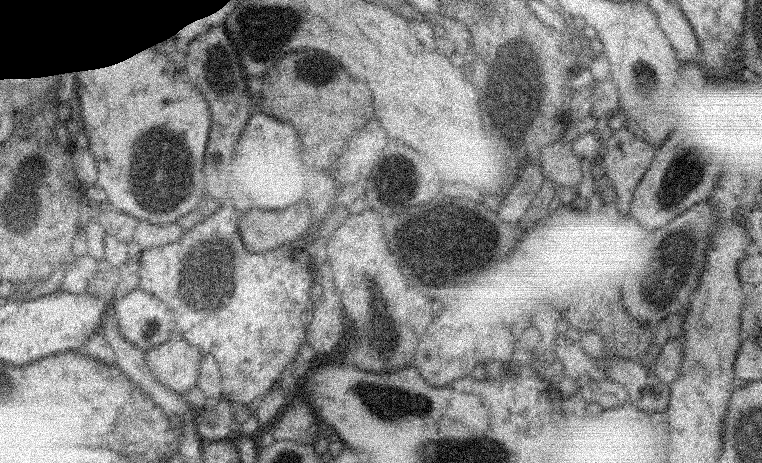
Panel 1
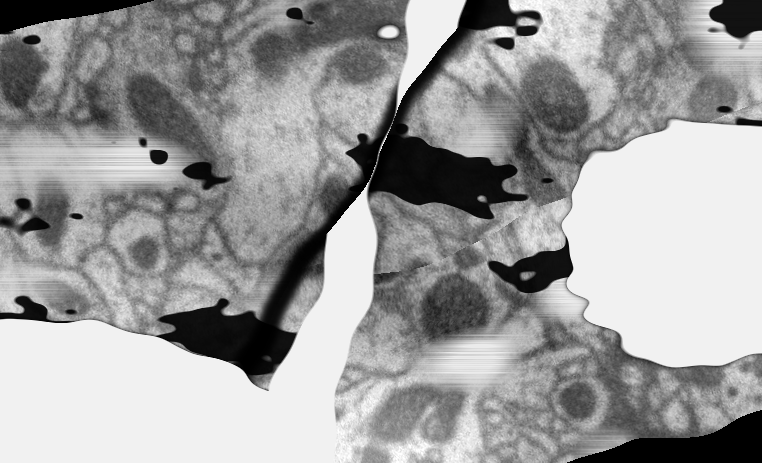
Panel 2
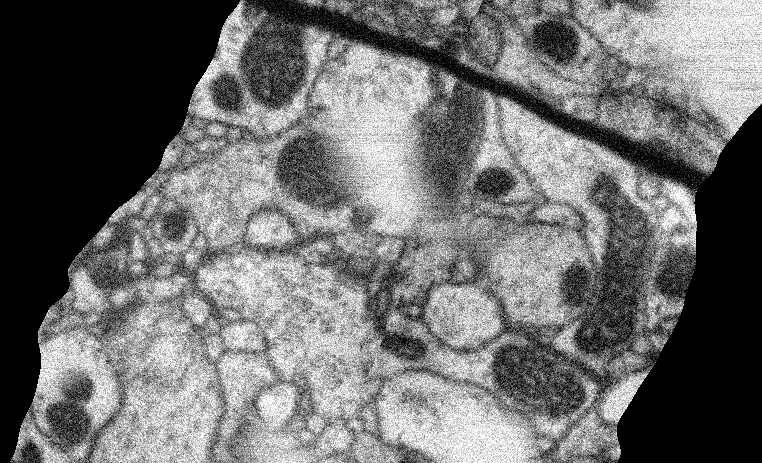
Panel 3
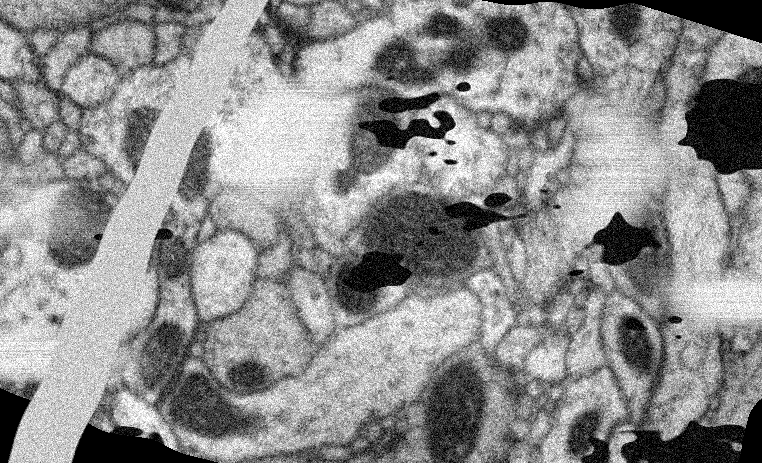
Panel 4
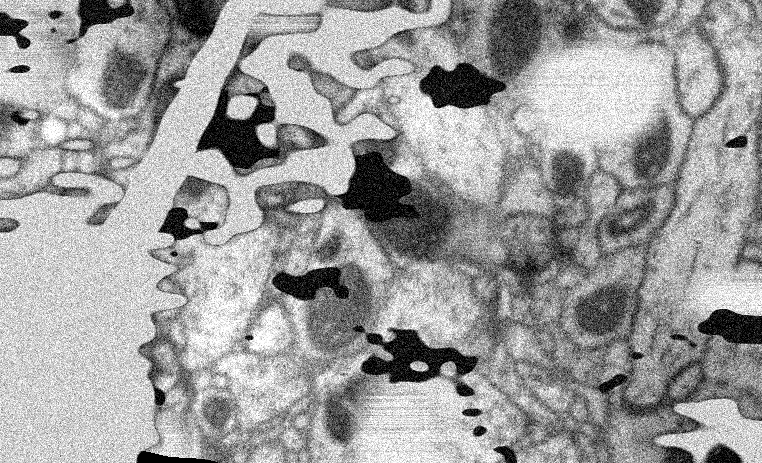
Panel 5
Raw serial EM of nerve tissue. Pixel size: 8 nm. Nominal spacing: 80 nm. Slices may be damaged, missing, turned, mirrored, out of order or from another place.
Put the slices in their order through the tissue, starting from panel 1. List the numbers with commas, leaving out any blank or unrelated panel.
1, 4, 2, 5, 3

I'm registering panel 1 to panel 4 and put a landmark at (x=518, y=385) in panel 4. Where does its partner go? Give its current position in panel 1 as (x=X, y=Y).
(x=568, y=122)

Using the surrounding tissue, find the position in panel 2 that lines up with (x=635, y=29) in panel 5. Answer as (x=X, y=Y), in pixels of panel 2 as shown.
(x=39, y=118)

